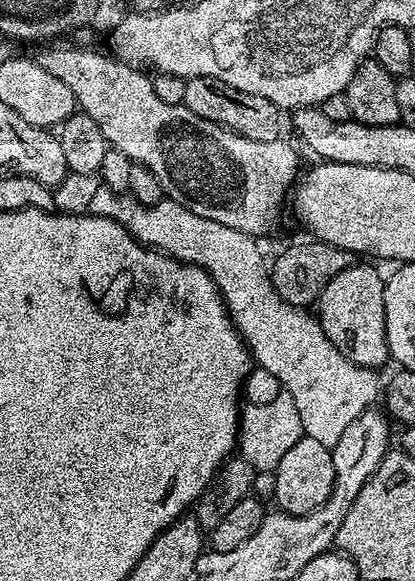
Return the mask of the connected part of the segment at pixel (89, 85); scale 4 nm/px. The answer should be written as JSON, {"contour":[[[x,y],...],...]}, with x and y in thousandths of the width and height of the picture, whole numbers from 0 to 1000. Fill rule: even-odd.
{"contour":[[[108,76],[92,93],[84,93],[84,103],[94,110],[94,117],[108,119],[120,131],[135,131],[140,138],[152,138],[152,145],[161,145],[161,151],[171,151],[171,165],[178,177],[190,184],[193,194],[219,200],[219,207],[229,207],[229,213],[239,213],[239,227],[248,227],[255,246],[270,256],[306,269],[318,281],[340,281],[371,298],[373,308],[383,313],[395,327],[395,339],[410,341],[417,348],[441,351],[441,358],[460,358],[460,365],[470,365],[470,372],[499,372],[499,379],[520,379],[525,386],[540,386],[545,392],[566,392],[566,399],[595,399],[612,406],[631,406],[629,403],[648,403],[667,389],[667,380],[677,375],[677,353],[689,353],[692,336],[704,329],[711,315],[720,306],[720,291],[716,293],[716,258],[701,246],[687,244],[684,236],[663,241],[595,241],[586,234],[576,234],[566,227],[557,227],[547,220],[537,220],[528,213],[518,213],[508,207],[489,207],[480,200],[470,200],[470,193],[460,193],[441,179],[424,182],[422,179],[393,179],[393,172],[383,172],[383,165],[373,165],[373,151],[369,150],[366,133],[347,119],[308,114],[301,107],[284,107],[280,100],[260,91],[231,93],[224,86],[190,86],[181,79],[118,79],[128,76]]]}

